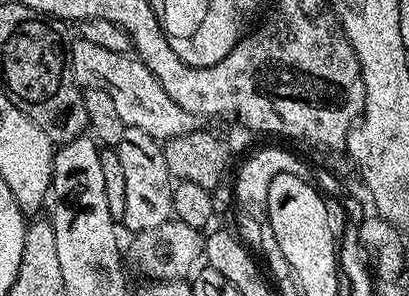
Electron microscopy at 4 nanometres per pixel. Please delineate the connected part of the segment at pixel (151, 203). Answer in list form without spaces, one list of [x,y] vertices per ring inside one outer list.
[[[137,126],[125,129],[122,140],[115,146],[118,160],[122,160],[122,172],[126,175],[126,208],[122,226],[129,232],[158,228],[173,217],[172,188],[174,179],[166,168],[164,147],[154,136],[139,130]]]

